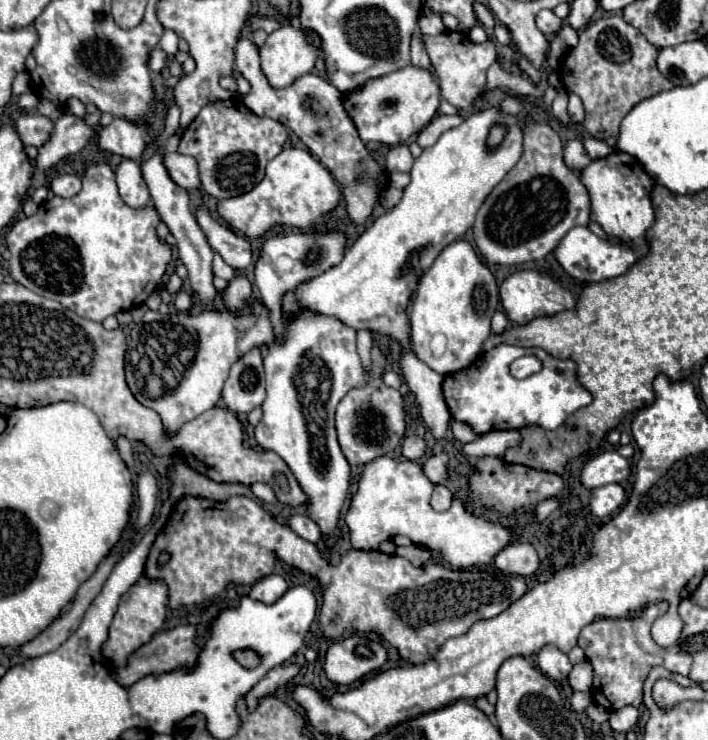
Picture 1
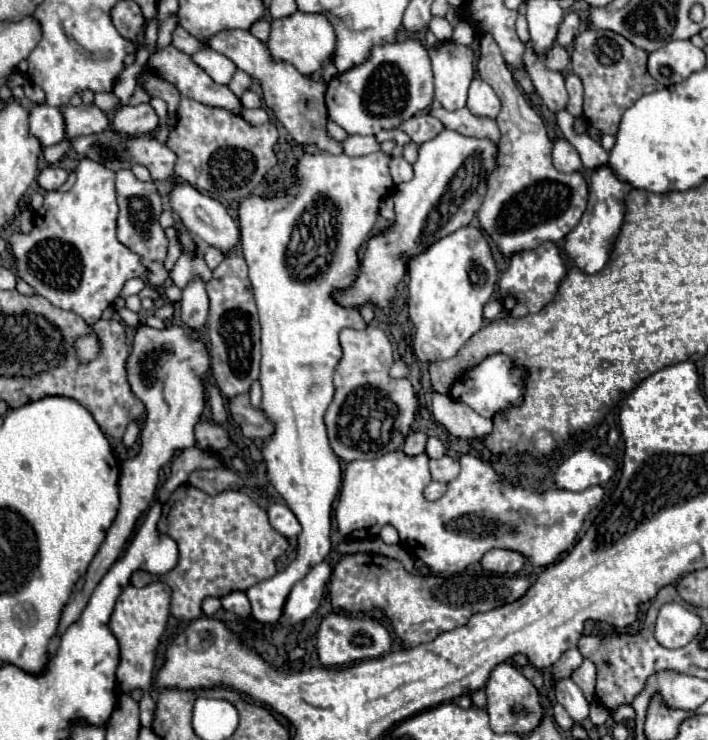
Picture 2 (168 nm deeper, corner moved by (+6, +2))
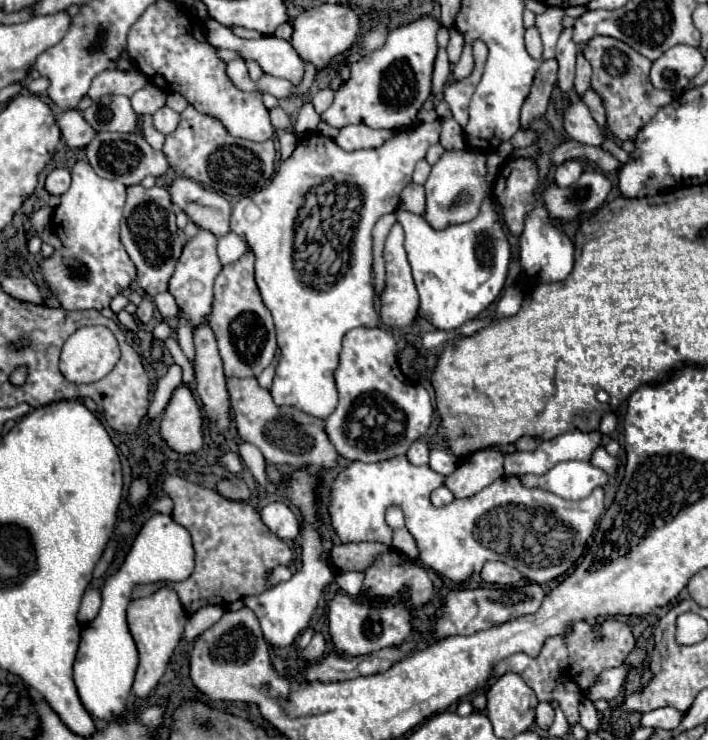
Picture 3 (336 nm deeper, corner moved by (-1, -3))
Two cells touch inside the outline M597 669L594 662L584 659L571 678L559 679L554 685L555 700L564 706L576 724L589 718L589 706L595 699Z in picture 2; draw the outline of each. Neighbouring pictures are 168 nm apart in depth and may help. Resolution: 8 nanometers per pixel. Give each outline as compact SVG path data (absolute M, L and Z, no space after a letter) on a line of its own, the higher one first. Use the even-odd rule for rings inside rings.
M584 659L582 665L573 672L571 680L578 685L582 690L584 696L588 699L589 703L595 699L595 686L597 682L597 669L594 662Z
M571 678L559 679L553 687L555 691L555 700L564 706L567 714L576 724L583 724L586 718L589 718L588 699L584 696L582 690L574 683Z

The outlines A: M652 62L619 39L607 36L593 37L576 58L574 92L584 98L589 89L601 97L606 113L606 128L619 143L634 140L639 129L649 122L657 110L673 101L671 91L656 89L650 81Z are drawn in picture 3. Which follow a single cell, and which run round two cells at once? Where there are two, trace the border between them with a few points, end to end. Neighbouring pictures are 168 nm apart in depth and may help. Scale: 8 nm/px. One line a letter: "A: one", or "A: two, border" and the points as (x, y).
A: two, border (581, 51), (584, 58), (590, 64), (590, 86), (592, 88)

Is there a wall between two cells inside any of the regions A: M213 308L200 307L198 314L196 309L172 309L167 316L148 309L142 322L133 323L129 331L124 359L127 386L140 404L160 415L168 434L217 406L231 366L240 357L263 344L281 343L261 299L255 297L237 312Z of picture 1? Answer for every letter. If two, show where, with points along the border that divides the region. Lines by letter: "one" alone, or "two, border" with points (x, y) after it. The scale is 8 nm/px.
A: one

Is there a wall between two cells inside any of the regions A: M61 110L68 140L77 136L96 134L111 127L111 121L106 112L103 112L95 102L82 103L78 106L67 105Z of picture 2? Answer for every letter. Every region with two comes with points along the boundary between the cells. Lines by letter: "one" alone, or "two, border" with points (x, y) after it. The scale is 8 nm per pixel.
A: one

